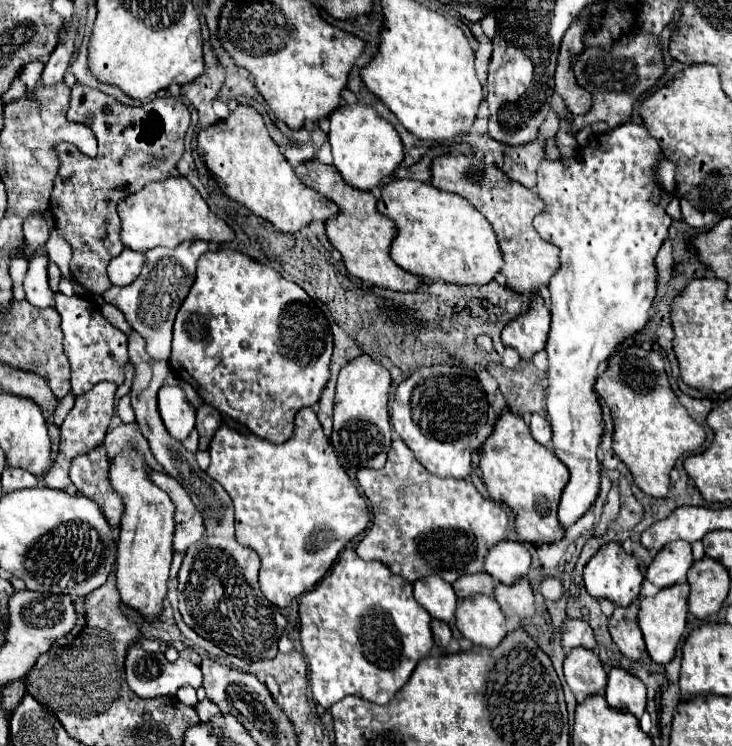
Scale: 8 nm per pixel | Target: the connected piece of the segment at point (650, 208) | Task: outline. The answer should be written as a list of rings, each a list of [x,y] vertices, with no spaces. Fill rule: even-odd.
[[[627,121],[607,133],[601,133],[601,135],[593,135],[593,139],[581,147],[577,151],[575,157],[567,159],[567,161],[547,161],[543,159],[539,169],[537,169],[537,195],[545,201],[547,209],[545,213],[541,213],[537,219],[535,219],[535,229],[537,233],[557,245],[561,249],[561,269],[555,273],[555,277],[551,279],[549,283],[549,291],[551,291],[551,301],[553,301],[553,309],[551,309],[551,331],[549,331],[549,339],[547,339],[547,355],[549,355],[549,371],[547,371],[547,415],[549,415],[549,423],[553,427],[553,451],[555,455],[565,461],[569,473],[571,473],[571,479],[563,491],[563,497],[561,497],[561,503],[559,503],[559,521],[563,523],[563,527],[571,527],[591,505],[593,501],[597,499],[597,493],[599,493],[599,459],[597,459],[597,447],[599,447],[599,441],[601,441],[601,435],[603,435],[603,417],[601,417],[601,407],[599,407],[599,401],[597,401],[597,393],[593,391],[593,385],[595,385],[595,377],[597,377],[597,367],[601,361],[605,361],[611,351],[627,337],[633,337],[635,333],[639,333],[645,323],[647,323],[647,317],[649,317],[649,309],[651,309],[651,301],[655,297],[655,289],[657,289],[657,283],[655,283],[655,257],[657,257],[657,251],[661,249],[661,243],[663,239],[667,237],[667,231],[669,231],[669,225],[671,225],[671,217],[665,213],[665,207],[671,199],[671,195],[667,195],[661,187],[657,187],[657,181],[655,181],[655,173],[653,173],[653,167],[655,167],[655,161],[657,157],[661,155],[661,147],[657,145],[657,141],[649,135],[647,127],[645,125],[637,125],[633,121]]]

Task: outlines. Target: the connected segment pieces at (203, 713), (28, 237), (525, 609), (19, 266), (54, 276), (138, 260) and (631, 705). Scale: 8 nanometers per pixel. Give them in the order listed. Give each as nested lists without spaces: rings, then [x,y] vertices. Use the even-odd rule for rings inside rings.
[[[209,699],[199,701],[199,703],[197,703],[197,707],[195,707],[195,711],[197,711],[197,715],[199,715],[199,719],[201,719],[203,723],[209,723],[209,721],[211,721],[211,717],[215,717],[215,715],[219,715],[219,713],[221,713],[221,711],[219,711],[219,707],[217,707],[217,705],[213,705]]]
[[[37,213],[31,215],[25,223],[23,223],[23,233],[25,233],[25,257],[33,259],[31,255],[39,251],[41,245],[45,245],[47,235],[49,235],[49,227],[45,223],[45,213]]]
[[[521,579],[515,585],[497,585],[495,601],[499,603],[505,617],[517,617],[517,619],[525,621],[535,615],[533,591],[531,591],[531,585],[527,579]]]
[[[23,255],[15,257],[11,261],[11,279],[13,279],[13,297],[15,299],[25,299],[25,291],[23,291],[23,279],[25,279],[25,271],[27,271],[27,259]]]
[[[49,261],[47,273],[49,285],[52,291],[59,291],[58,286],[61,280],[61,271],[59,267],[55,263],[53,263],[53,261]]]
[[[123,249],[117,257],[111,259],[107,273],[113,285],[129,285],[137,275],[141,273],[141,267],[145,263],[145,255],[133,249]]]
[[[613,667],[607,677],[607,703],[617,711],[629,711],[641,717],[645,713],[645,685],[619,667]]]

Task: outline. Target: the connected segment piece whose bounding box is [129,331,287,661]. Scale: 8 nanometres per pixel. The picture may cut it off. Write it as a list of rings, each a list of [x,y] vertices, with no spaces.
[[[135,331],[129,335],[129,357],[137,365],[137,377],[135,377],[133,385],[131,385],[131,403],[133,403],[133,409],[135,409],[137,423],[139,423],[141,431],[143,431],[143,435],[147,437],[151,453],[155,455],[155,459],[163,465],[163,469],[173,479],[177,479],[189,491],[195,507],[201,511],[201,515],[205,517],[205,525],[207,525],[205,539],[199,543],[199,547],[195,545],[185,553],[185,559],[183,559],[183,565],[181,565],[181,571],[179,571],[179,611],[181,611],[181,617],[201,637],[205,637],[207,641],[215,643],[217,647],[221,647],[229,655],[241,657],[245,661],[273,659],[277,655],[277,643],[279,643],[281,635],[287,629],[287,619],[281,615],[277,605],[273,605],[273,603],[269,603],[269,599],[265,599],[263,591],[259,589],[259,581],[257,581],[259,555],[253,549],[243,547],[235,539],[231,497],[223,491],[221,485],[217,485],[217,481],[213,481],[205,471],[199,469],[199,465],[195,461],[195,455],[189,453],[179,441],[175,441],[167,433],[167,429],[163,427],[163,421],[159,417],[157,391],[165,383],[165,377],[167,377],[165,373],[169,373],[169,363],[149,359],[149,353],[145,351],[145,339],[141,339],[141,335],[137,335]]]

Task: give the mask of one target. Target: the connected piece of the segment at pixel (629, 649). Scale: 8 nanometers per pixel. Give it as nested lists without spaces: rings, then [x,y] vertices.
[[[639,601],[631,603],[629,607],[617,607],[609,621],[609,633],[613,637],[613,643],[631,661],[639,661],[645,653],[645,641],[637,623],[637,613]]]

